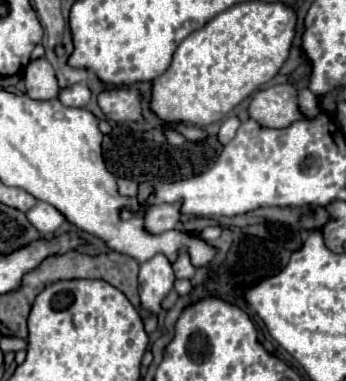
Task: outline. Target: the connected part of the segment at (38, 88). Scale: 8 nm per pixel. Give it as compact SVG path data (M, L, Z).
M46 58L30 62L28 68L24 70L24 80L28 96L34 100L52 100L60 94L54 68L48 64Z

